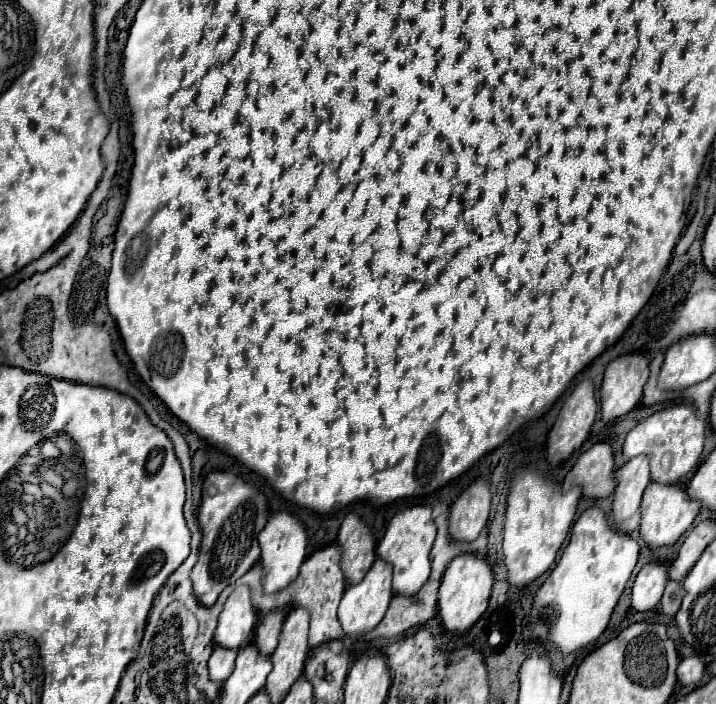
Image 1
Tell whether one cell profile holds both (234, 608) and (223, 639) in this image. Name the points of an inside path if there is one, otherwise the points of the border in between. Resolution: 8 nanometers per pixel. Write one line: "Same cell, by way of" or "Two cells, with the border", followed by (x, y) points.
Same cell, by way of (236, 627)

